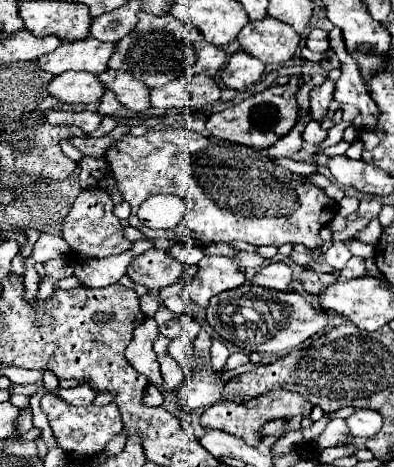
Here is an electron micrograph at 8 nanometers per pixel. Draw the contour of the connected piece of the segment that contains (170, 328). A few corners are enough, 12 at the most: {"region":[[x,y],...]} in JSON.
{"region":[[172,319],[159,331],[172,341],[179,335],[179,322]]}

